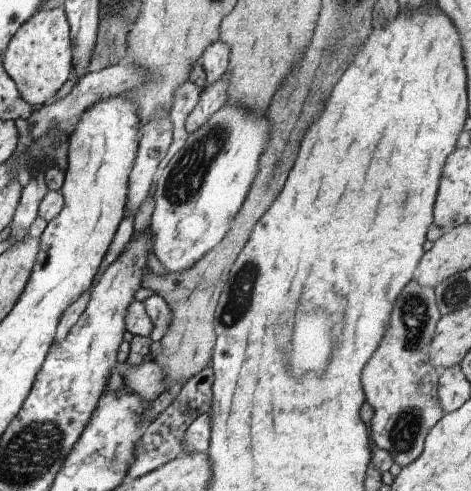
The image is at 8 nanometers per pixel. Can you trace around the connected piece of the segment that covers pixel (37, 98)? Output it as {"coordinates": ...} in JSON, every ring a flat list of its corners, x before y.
{"coordinates":[[63,6,36,11,8,43,1,59,5,71,16,83,20,96,33,108,50,100,71,73,72,47,70,27]]}

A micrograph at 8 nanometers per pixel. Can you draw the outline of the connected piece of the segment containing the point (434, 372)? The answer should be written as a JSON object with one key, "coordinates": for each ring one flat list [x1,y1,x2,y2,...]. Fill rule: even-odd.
{"coordinates":[[416,278,410,280,395,300,384,340,362,372,366,400,374,411,370,421,372,440,378,448,387,450,393,462,401,467,420,456,428,431,446,415,438,398,441,370,429,363,432,339,441,315,435,287,420,286]]}

